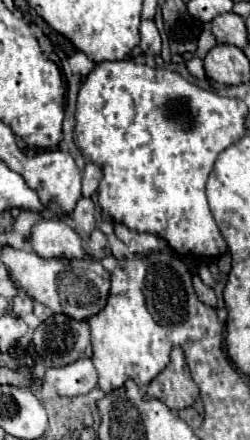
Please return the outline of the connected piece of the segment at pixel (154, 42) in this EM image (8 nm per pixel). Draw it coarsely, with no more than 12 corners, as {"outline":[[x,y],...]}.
{"outline":[[141,21],[143,57],[161,53],[161,35],[153,21]]}

